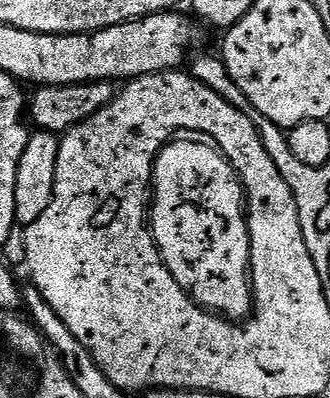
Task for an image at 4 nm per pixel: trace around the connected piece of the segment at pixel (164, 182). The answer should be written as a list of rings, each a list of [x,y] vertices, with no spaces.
[[[172,140],[159,153],[153,175],[153,195],[149,210],[149,225],[155,245],[179,287],[203,309],[212,311],[228,322],[242,323],[253,313],[251,293],[251,236],[247,228],[248,215],[242,201],[235,202],[237,175],[222,150],[210,141],[179,142]]]

